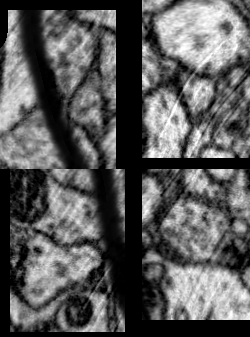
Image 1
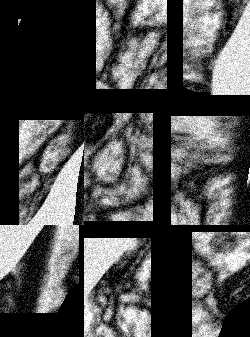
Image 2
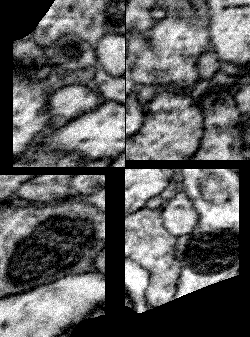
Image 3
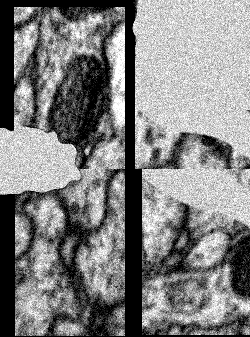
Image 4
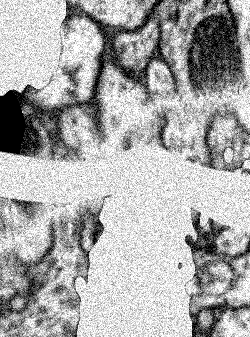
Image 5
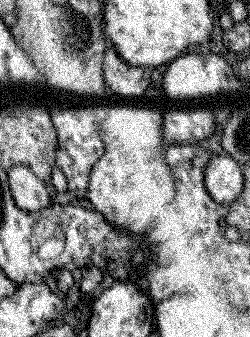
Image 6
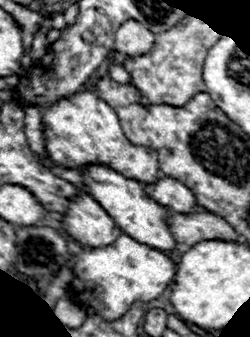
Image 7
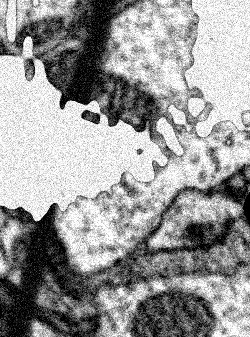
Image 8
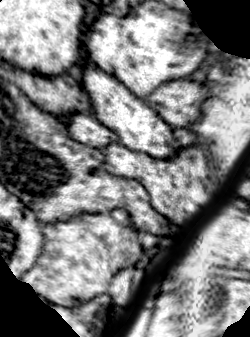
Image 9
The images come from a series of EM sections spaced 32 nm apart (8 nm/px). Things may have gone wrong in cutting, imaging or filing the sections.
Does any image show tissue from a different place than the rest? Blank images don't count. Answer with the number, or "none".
8

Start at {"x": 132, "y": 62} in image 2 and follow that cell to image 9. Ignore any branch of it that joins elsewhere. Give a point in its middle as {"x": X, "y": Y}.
{"x": 61, "y": 96}

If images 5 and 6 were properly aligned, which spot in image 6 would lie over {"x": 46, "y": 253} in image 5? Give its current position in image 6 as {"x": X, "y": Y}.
{"x": 209, "y": 194}

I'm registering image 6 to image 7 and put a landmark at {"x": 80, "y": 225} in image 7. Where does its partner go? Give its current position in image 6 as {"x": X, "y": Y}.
{"x": 199, "y": 130}

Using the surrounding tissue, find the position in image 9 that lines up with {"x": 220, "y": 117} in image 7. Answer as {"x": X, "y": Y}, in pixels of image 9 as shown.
{"x": 27, "y": 199}

